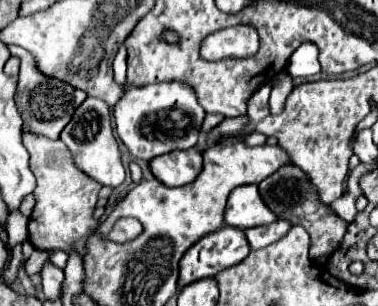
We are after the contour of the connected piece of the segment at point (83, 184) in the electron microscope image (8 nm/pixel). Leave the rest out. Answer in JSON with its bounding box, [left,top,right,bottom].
[23,133,101,255]

